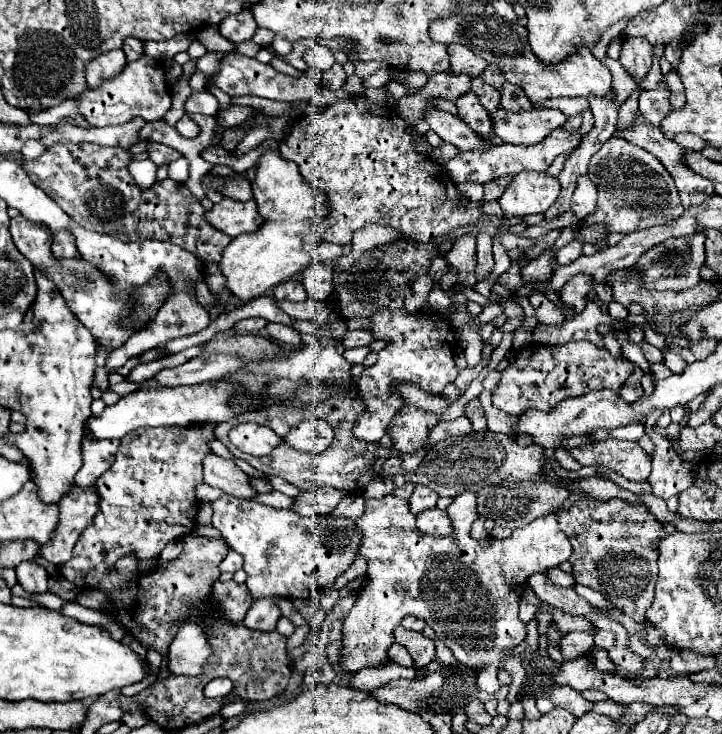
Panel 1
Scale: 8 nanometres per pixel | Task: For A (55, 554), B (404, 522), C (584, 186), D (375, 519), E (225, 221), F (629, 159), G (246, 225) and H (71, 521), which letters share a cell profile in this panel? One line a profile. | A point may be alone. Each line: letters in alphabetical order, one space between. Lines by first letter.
A H
B D
C
E G
F

